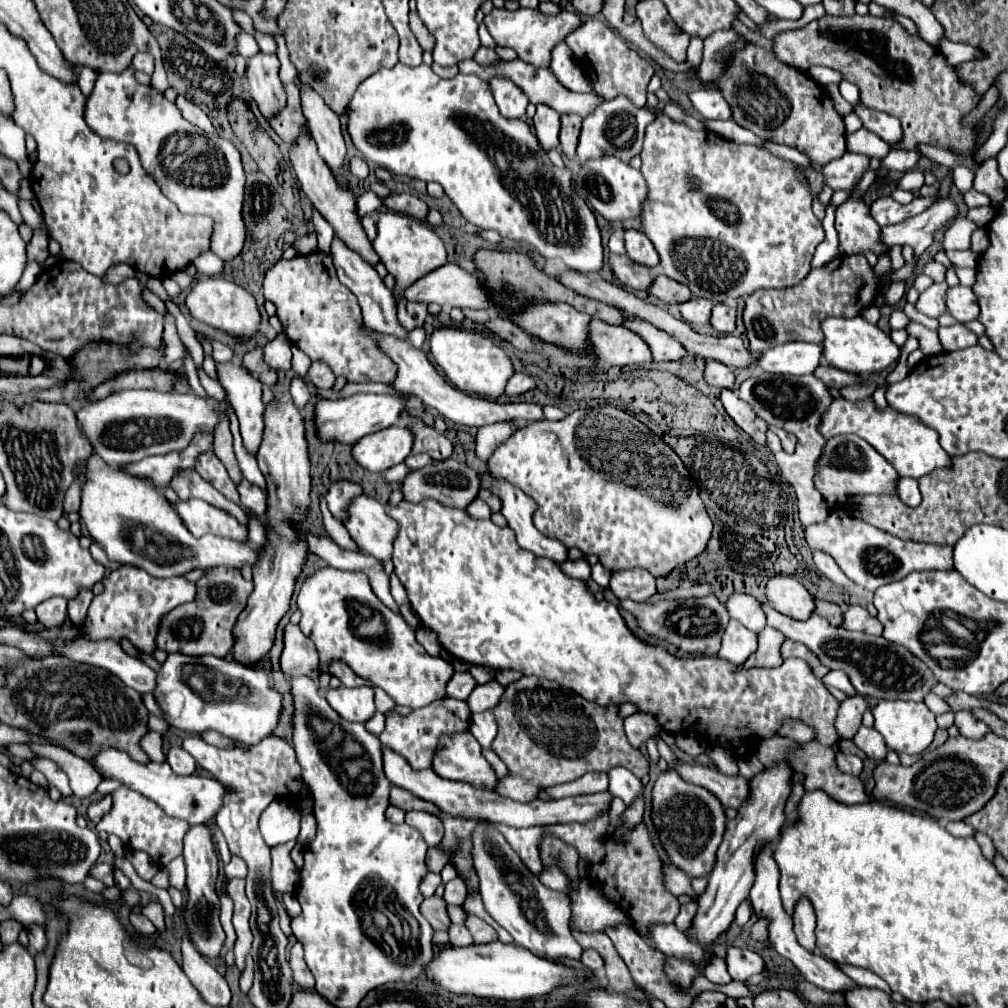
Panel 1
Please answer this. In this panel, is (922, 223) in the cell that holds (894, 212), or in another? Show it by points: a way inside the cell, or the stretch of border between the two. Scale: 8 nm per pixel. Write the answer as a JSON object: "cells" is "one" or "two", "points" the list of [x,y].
{"cells":"two","points":[[881,228],[901,223],[908,219],[908,217],[918,215],[919,212],[925,211],[934,203],[938,197]]}

